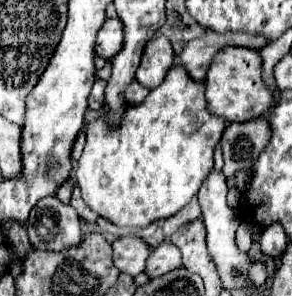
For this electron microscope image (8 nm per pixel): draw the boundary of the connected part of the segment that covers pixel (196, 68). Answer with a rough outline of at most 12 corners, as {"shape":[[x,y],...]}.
{"shape":[[206,31],[174,59],[192,79],[204,81],[222,47],[262,49],[266,37]]}

